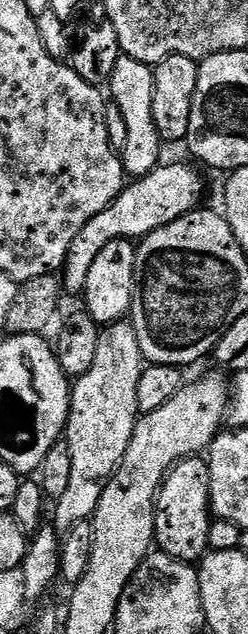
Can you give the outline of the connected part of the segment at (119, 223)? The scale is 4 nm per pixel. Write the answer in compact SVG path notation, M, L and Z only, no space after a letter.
M167 162L157 166L144 178L125 185L119 196L78 232L70 244L62 271L62 286L67 293L69 291L76 296L83 293L90 267L106 244L120 238L139 240L201 205L200 197L204 194L204 178L199 174L201 171L191 170L184 162Z

